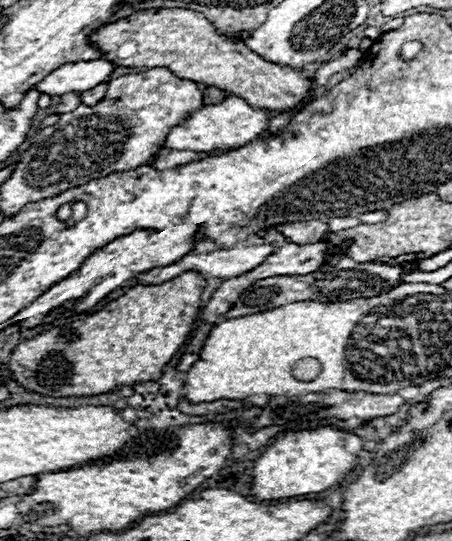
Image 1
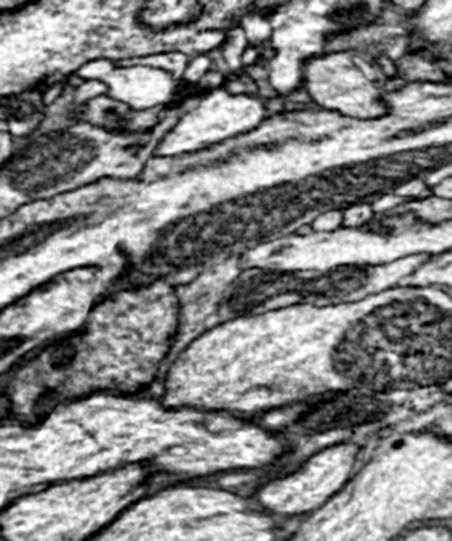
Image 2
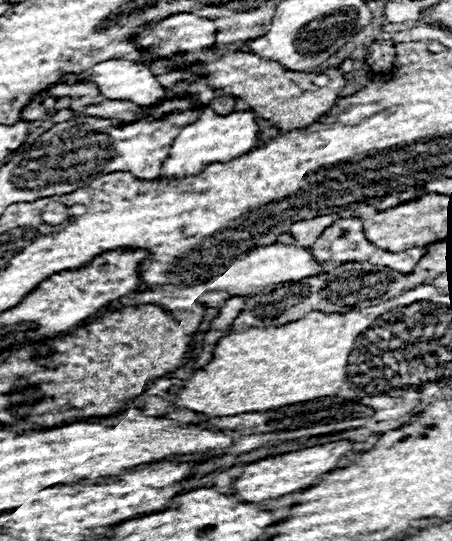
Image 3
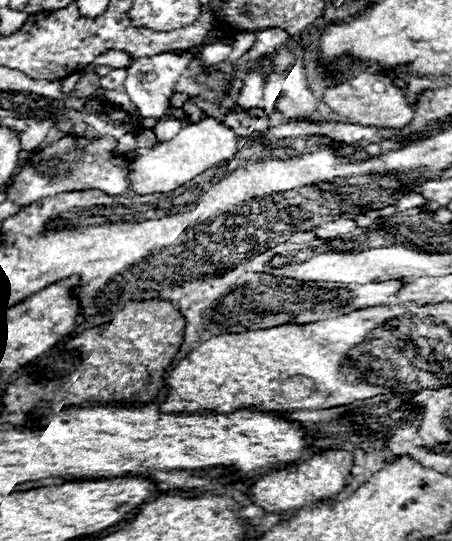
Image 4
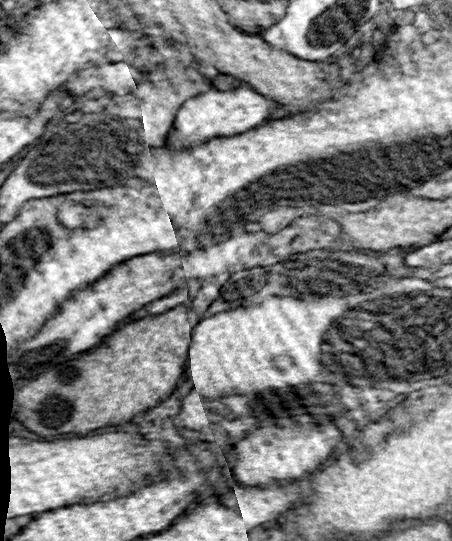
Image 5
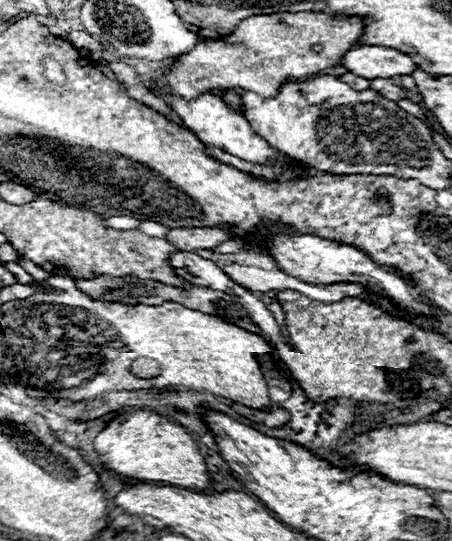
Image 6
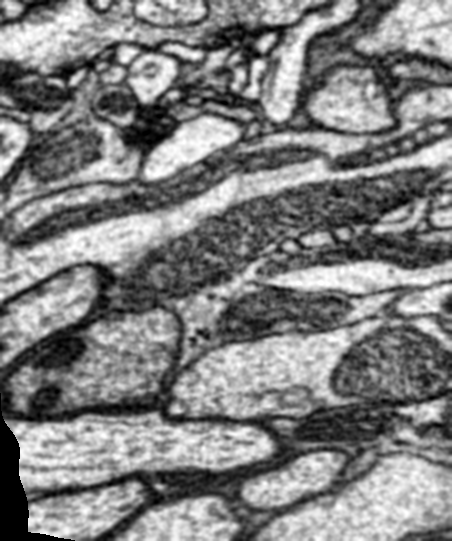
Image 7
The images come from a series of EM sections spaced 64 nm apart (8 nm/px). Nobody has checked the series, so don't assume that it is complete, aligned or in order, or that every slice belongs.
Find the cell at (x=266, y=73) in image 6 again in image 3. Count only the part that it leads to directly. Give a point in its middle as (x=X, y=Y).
(x=286, y=98)

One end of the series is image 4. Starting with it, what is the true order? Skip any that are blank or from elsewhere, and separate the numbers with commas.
4, 7, 2, 3, 5, 1, 6

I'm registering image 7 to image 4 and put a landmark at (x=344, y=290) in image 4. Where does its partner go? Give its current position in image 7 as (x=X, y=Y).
(x=335, y=304)

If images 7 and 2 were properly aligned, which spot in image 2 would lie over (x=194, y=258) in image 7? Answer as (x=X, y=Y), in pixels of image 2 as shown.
(x=202, y=236)

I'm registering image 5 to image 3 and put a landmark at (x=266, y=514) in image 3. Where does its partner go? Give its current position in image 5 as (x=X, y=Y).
(x=273, y=499)

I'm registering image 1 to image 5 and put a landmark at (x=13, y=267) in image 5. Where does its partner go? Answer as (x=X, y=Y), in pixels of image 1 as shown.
(x=4, y=257)

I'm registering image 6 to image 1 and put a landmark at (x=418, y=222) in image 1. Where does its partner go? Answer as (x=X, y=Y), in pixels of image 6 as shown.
(x=54, y=228)

